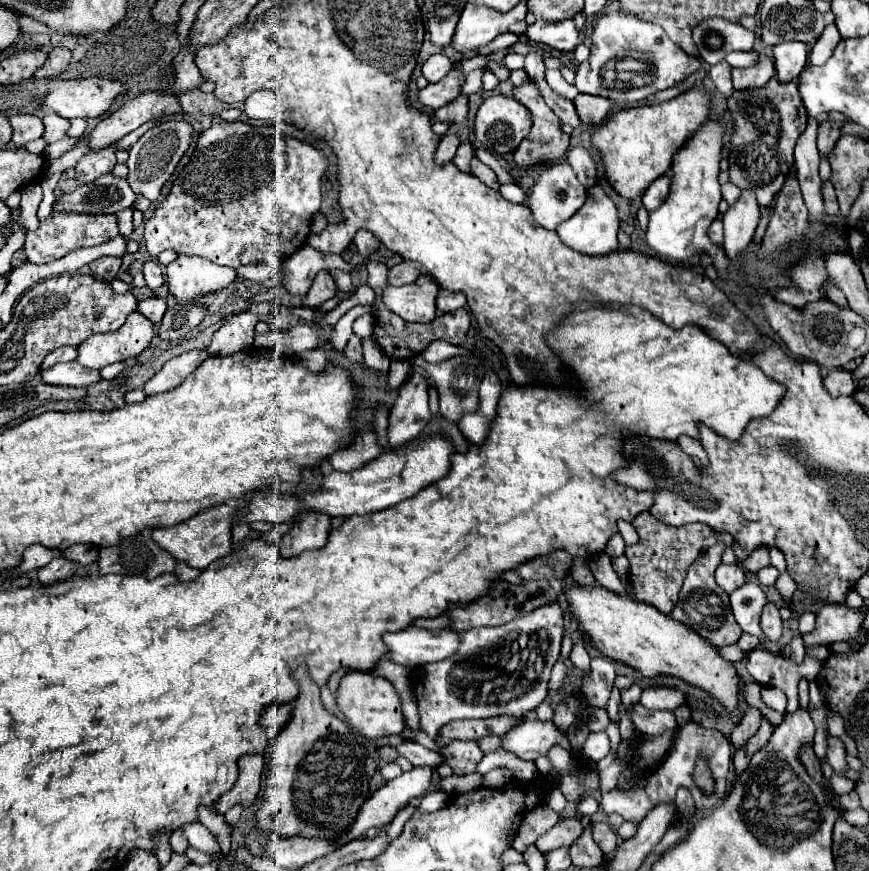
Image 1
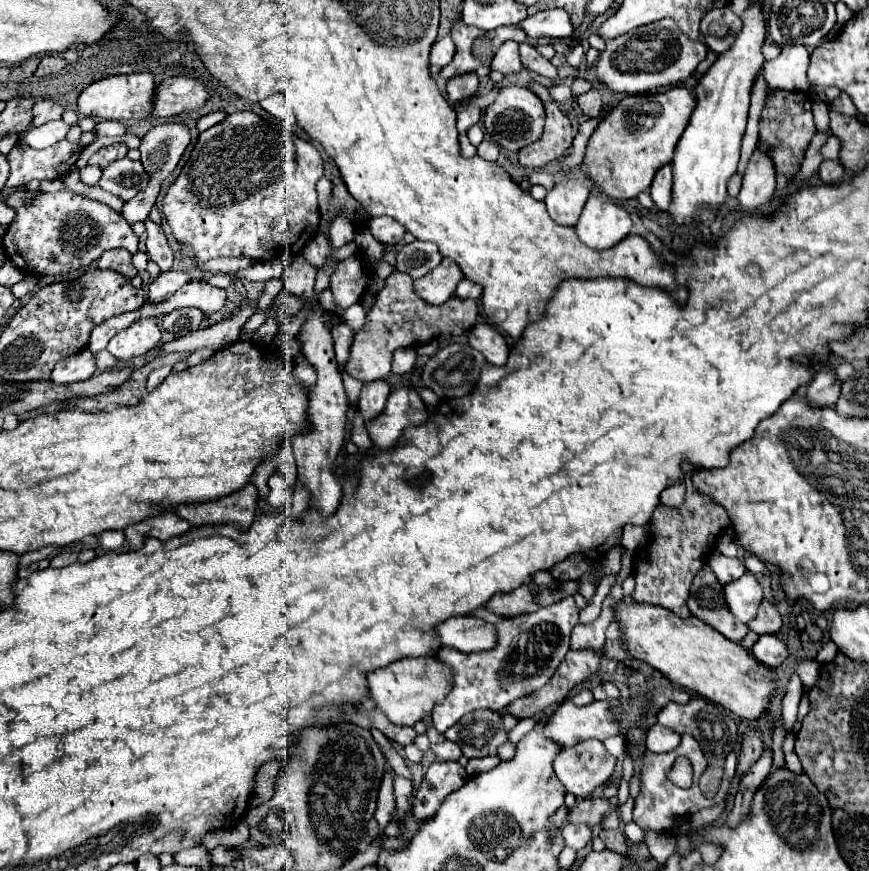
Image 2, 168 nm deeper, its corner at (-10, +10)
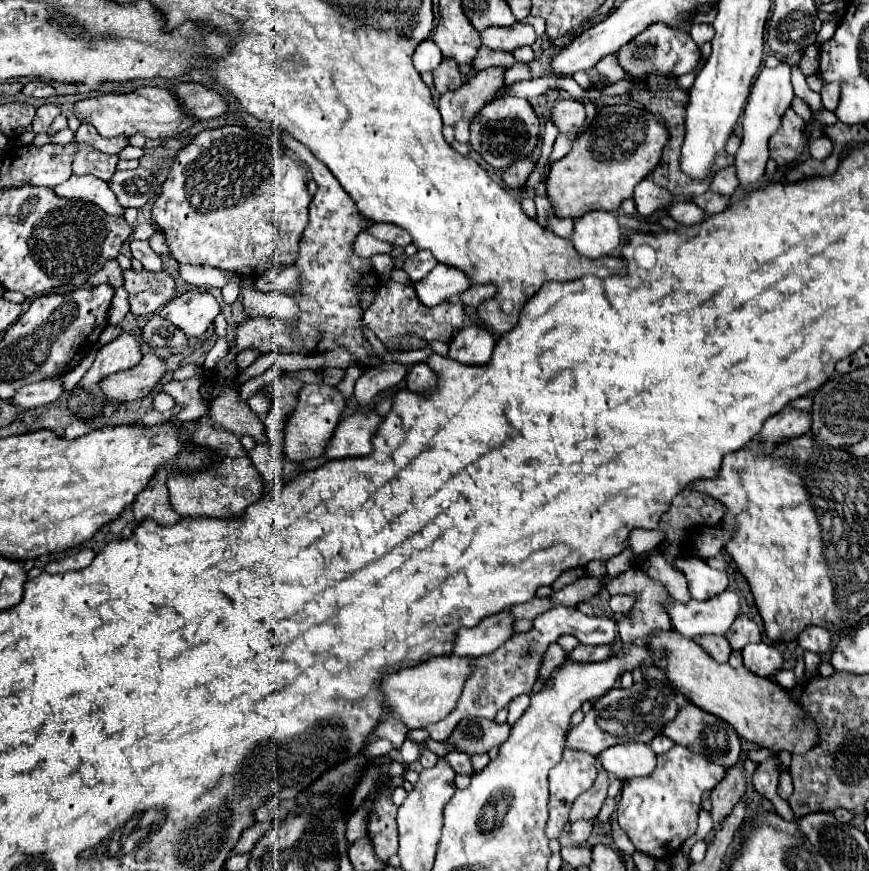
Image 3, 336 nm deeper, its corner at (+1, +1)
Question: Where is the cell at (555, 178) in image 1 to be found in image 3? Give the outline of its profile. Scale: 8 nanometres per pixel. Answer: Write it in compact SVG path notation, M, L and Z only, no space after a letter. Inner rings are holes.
M553 207L549 209L549 213L547 213L547 229L551 233L555 233L555 235L559 235L563 239L569 239L571 233L573 233L573 227L575 227L573 219L563 219L553 211Z

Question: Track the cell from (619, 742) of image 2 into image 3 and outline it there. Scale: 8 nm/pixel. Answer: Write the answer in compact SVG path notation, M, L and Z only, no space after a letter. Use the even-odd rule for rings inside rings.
M623 743L609 747L599 757L603 769L617 775L619 779L643 777L649 775L655 767L655 753L649 745L641 743Z

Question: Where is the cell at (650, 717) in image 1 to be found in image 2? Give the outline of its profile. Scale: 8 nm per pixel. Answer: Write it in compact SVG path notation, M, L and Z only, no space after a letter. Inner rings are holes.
M692 696L688 704L674 704L672 702L664 710L660 710L658 722L662 726L678 732L678 734L692 734L700 742L700 746L702 746L708 762L710 762L708 770L700 778L700 790L706 796L714 796L718 792L718 784L722 778L722 762L726 760L726 754L732 752L736 748L736 744L740 742L738 724L736 724L734 716L728 710L724 710L722 706L716 706L716 704L712 704L700 696Z

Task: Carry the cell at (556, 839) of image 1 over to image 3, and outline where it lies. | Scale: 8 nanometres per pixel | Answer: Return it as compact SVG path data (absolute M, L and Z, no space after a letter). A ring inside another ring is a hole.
M601 771L597 777L597 783L593 783L593 787L589 791L585 791L583 795L579 795L573 805L571 805L571 813L569 813L569 823L585 819L585 821L593 821L599 815L599 809L607 797L607 773Z

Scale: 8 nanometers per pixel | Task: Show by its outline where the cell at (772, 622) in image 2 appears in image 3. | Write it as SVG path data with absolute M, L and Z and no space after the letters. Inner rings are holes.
M739 615L733 623L733 627L725 633L725 637L729 639L729 643L735 651L741 651L745 645L761 641L761 629L747 615Z

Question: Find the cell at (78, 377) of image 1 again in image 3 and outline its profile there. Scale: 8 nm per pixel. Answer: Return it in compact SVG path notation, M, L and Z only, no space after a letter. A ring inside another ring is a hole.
M53 377L53 379L45 379L45 381L39 381L39 383L21 387L21 391L17 391L17 395L11 401L17 403L21 409L35 409L35 407L53 403L63 393L65 391L63 391L61 377Z

